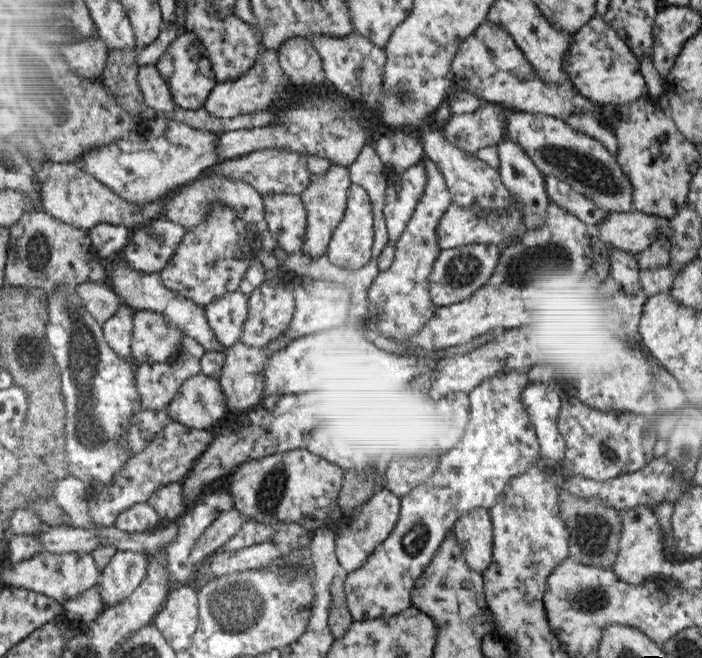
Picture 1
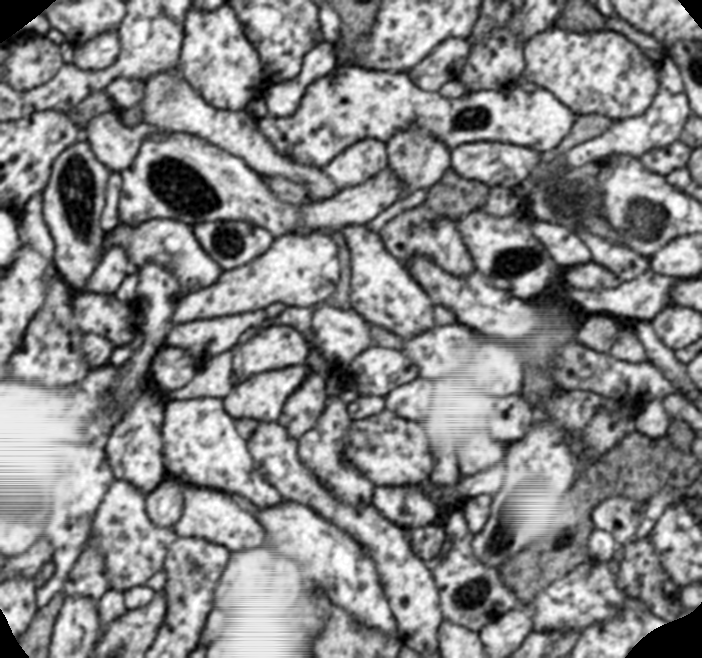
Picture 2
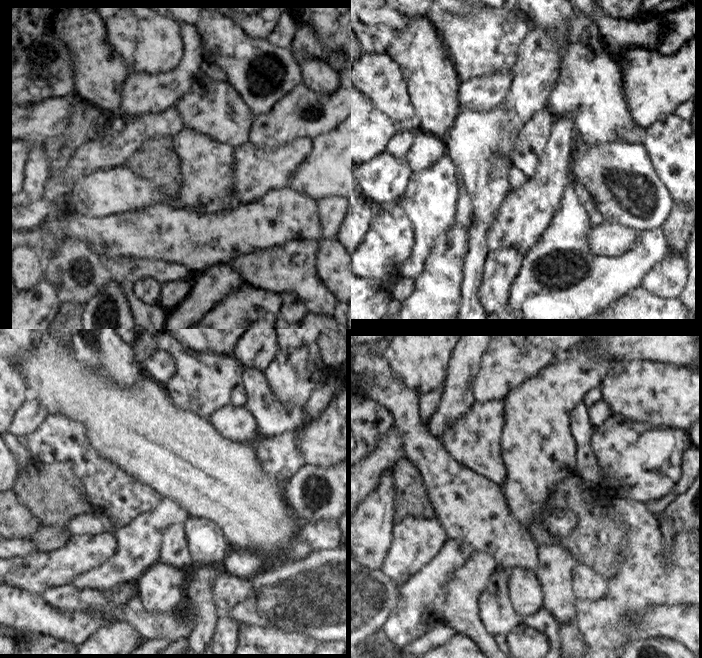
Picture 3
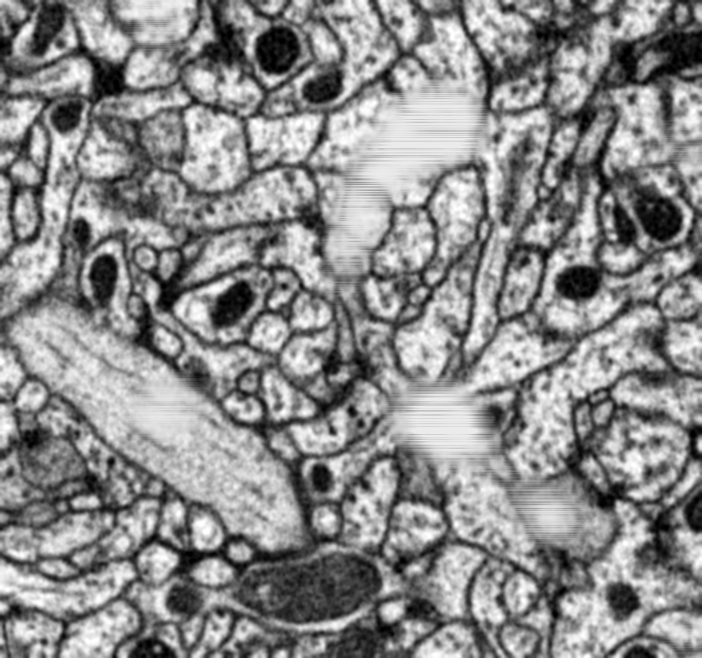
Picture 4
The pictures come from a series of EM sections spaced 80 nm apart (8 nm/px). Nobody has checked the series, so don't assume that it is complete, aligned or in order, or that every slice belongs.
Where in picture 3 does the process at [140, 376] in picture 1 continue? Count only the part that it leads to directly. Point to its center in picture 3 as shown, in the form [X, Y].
[204, 382]

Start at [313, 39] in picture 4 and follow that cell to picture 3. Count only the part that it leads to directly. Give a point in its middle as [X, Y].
[318, 75]

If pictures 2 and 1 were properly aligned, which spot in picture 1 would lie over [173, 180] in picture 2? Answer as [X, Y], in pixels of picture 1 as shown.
[552, 260]

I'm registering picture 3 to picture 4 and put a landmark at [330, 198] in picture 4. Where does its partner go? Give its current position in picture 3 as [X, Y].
[331, 218]

